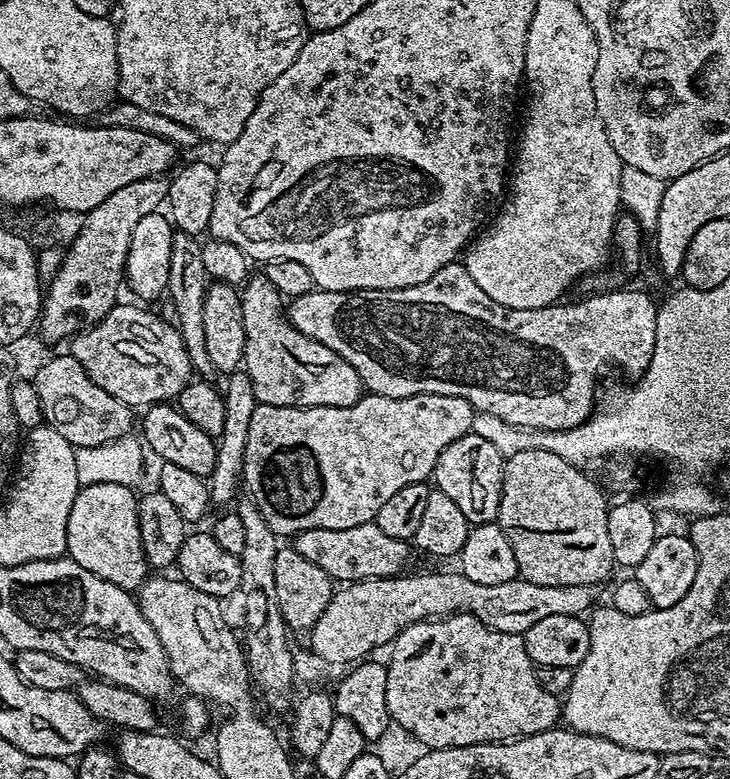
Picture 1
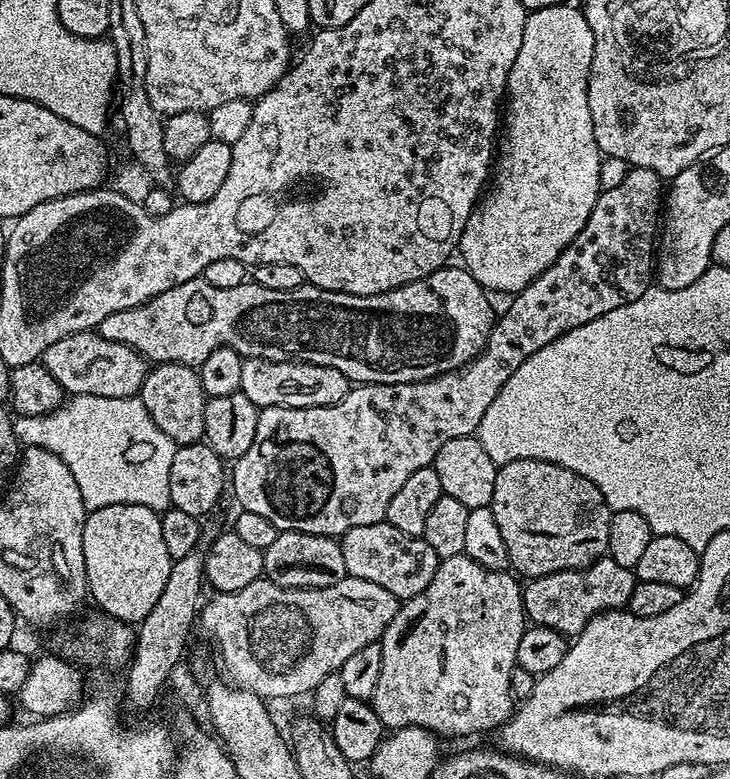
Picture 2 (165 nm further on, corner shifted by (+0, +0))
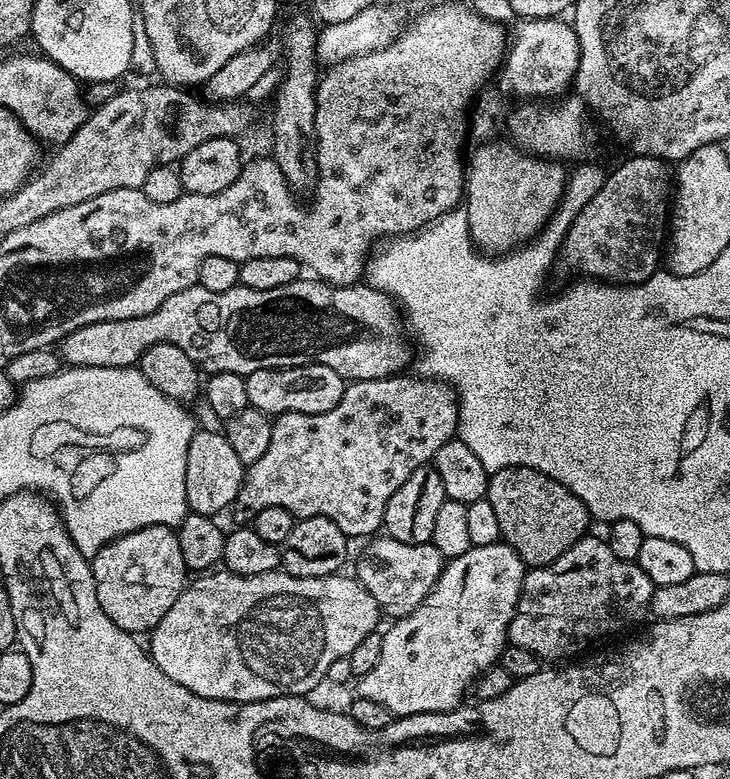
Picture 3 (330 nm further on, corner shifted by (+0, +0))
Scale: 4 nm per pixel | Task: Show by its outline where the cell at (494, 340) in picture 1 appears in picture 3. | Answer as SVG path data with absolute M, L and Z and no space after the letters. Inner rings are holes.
M301 278L290 282L290 286L278 286L275 290L250 290L239 286L230 290L222 290L222 294L214 294L214 290L206 290L199 286L178 290L178 294L170 294L158 310L154 310L145 316L138 318L126 318L125 320L111 320L110 322L94 322L90 326L82 326L82 330L74 330L74 334L66 334L66 338L61 340L58 345L59 355L65 365L73 368L131 368L139 365L142 354L150 346L161 342L170 342L178 346L178 350L186 350L190 358L195 362L196 367L205 373L229 372L246 377L254 370L266 370L267 368L293 368L303 364L321 364L330 366L346 382L354 380L373 380L383 376L394 376L405 371L408 364L408 344L400 337L400 324L402 328L402 312L398 307L397 301L385 292L379 292L377 288L369 286L367 283L349 284L347 288L338 288L335 284L326 284L323 280L315 278Z

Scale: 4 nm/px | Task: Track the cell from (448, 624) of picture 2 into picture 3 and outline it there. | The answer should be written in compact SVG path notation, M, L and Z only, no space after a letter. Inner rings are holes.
M503 542L499 544L491 544L490 546L472 546L470 550L466 550L466 554L458 554L458 558L447 561L444 569L440 572L438 582L434 586L434 590L430 590L430 594L423 602L412 611L411 616L401 616L395 621L396 624L392 629L384 632L384 641L382 642L382 654L378 658L378 663L374 665L374 670L370 670L370 674L359 677L355 681L355 695L361 700L369 700L370 702L379 702L381 706L386 706L386 710L390 710L393 717L413 716L414 714L426 714L427 712L449 712L455 708L461 707L465 703L466 697L470 689L475 685L476 681L489 667L495 665L500 659L500 655L508 647L508 627L516 613L516 607L520 601L520 595L524 589L524 574L526 565L523 558L520 557L508 544Z

